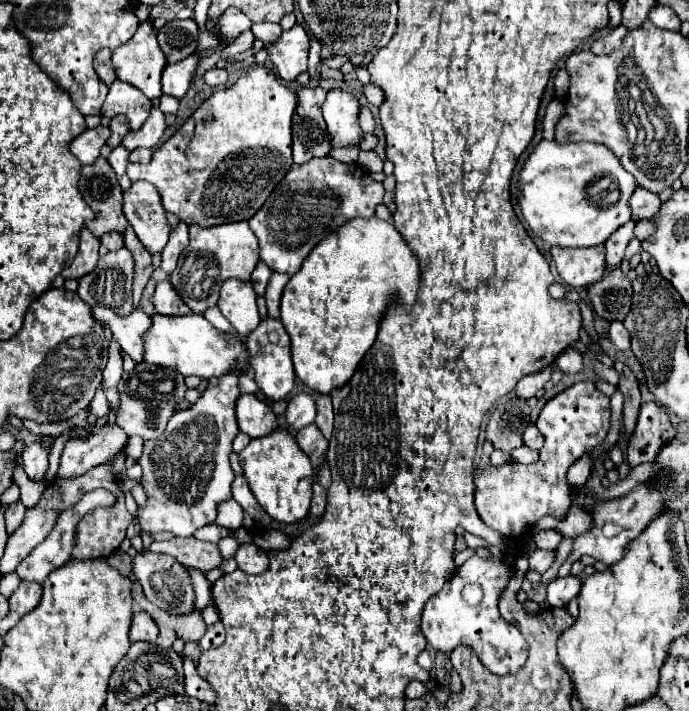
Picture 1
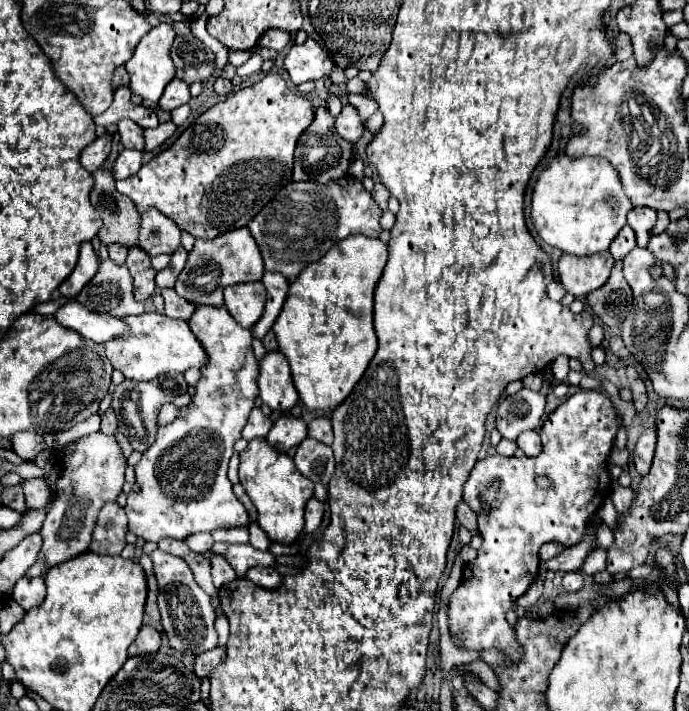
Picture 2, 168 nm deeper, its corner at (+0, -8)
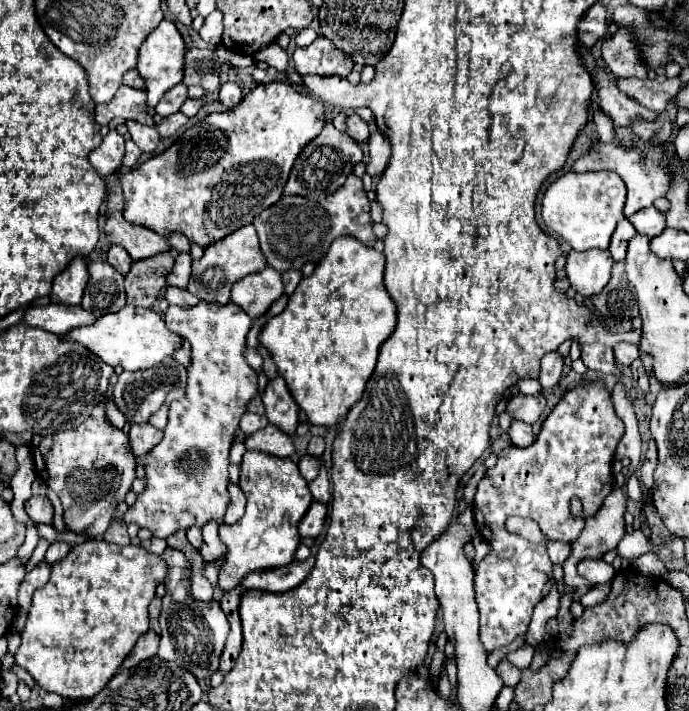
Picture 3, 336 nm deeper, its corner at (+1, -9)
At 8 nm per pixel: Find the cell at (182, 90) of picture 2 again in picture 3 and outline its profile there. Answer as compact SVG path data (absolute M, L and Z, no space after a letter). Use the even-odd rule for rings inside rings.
M176 84L172 90L168 90L168 92L162 96L162 100L160 100L158 106L156 106L156 112L166 118L166 116L178 112L180 106L186 102L186 98L188 98L188 88L186 88L184 84Z

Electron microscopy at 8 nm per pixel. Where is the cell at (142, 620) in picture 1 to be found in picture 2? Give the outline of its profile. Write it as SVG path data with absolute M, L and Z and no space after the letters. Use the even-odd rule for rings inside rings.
M143 625L139 635L135 637L135 641L129 647L129 655L145 655L145 653L155 653L161 647L161 633L151 627L151 625Z

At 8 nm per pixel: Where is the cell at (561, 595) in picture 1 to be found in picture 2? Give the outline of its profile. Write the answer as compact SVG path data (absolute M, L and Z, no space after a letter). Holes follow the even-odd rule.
M565 573L563 575L563 581L561 581L561 587L563 587L563 591L565 593L575 593L575 591L579 591L581 587L583 587L583 575L579 575L579 573Z

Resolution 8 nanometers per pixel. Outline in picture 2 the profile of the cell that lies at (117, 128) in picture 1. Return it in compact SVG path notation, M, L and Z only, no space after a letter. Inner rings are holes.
M123 119L119 123L119 135L121 135L121 143L125 149L143 151L143 129L137 123Z

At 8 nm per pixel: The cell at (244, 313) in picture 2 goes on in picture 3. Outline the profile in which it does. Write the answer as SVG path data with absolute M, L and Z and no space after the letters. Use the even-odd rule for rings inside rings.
M266 266L256 274L248 274L232 286L232 302L242 306L250 318L260 318L284 294L282 274Z

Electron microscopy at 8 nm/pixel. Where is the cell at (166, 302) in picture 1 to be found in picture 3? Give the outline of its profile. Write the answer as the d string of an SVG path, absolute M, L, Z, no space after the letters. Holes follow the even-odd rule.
M166 288L166 296L168 304L176 304L176 306L184 306L184 308L190 308L190 306L196 306L200 302L200 298L196 298L194 294L190 294L188 290L182 290L182 288Z

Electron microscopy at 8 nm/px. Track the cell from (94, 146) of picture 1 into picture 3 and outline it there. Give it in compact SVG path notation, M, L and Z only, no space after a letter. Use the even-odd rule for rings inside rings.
M110 130L108 136L102 140L102 144L90 154L90 164L104 178L118 174L122 168L122 160L124 160L124 136L120 136L116 130Z

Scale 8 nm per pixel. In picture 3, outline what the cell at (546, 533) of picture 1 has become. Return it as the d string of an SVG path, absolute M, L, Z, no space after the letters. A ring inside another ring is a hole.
M550 542L548 544L548 554L554 564L564 564L570 552L572 552L572 544L568 542Z

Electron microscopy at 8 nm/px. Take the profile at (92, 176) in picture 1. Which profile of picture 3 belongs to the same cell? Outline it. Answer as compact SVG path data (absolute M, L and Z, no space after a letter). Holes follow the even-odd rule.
M104 178L108 186L108 214L104 220L104 232L110 240L110 244L122 246L132 260L144 260L162 252L170 250L170 244L164 236L152 234L152 230L144 230L142 226L124 222L122 216L122 188L118 178Z

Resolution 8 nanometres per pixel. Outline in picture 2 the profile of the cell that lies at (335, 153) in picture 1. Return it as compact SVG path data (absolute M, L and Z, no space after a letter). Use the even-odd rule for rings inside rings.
M349 93L347 99L359 111L359 117L361 117L363 123L377 111L377 103L371 97L367 97L367 95L353 95L353 93Z

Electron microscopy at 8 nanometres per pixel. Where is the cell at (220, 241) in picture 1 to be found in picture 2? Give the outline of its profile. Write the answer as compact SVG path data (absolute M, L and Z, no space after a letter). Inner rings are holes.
M247 227L233 229L215 239L197 239L189 251L189 259L181 277L177 277L175 291L179 297L191 301L193 305L213 305L223 307L223 289L227 285L251 283L263 277L263 259L257 243Z

